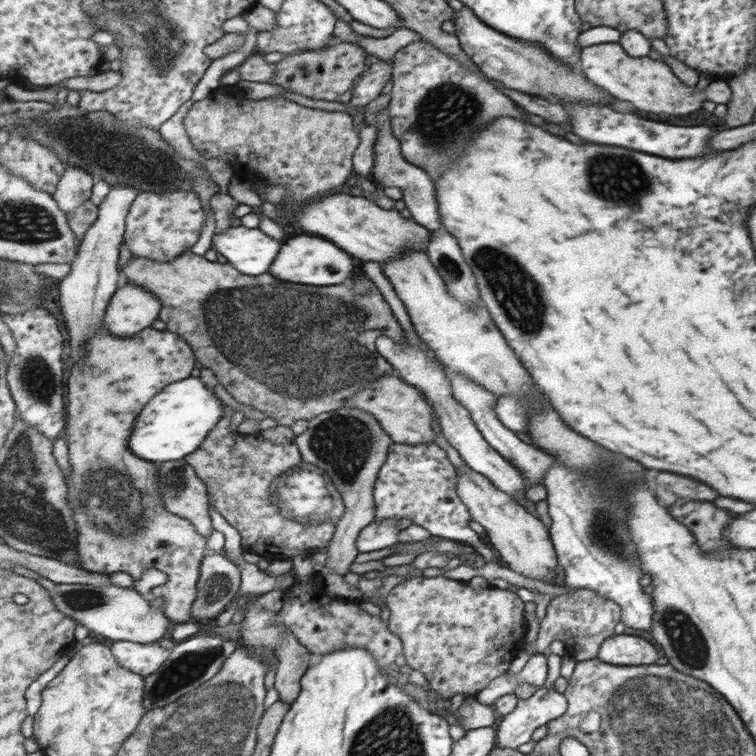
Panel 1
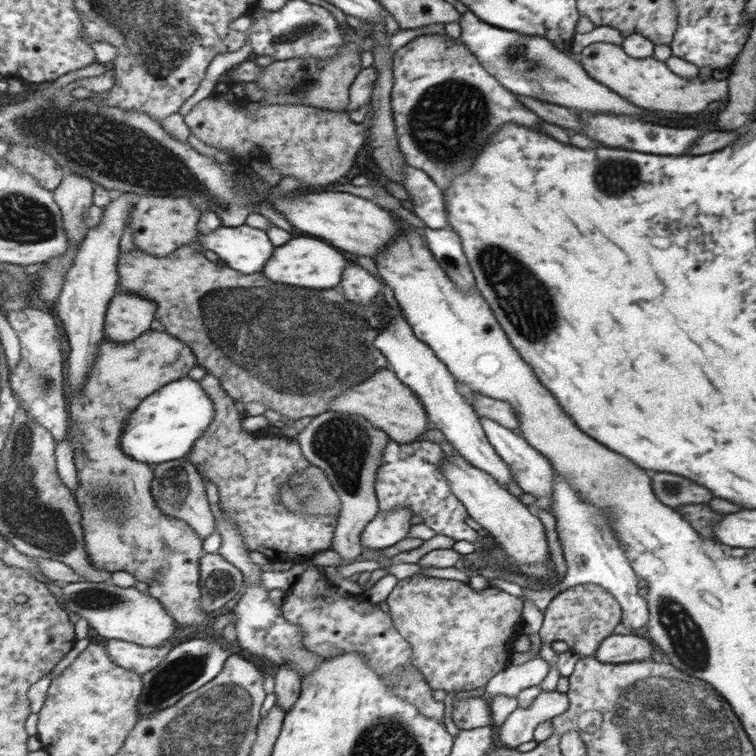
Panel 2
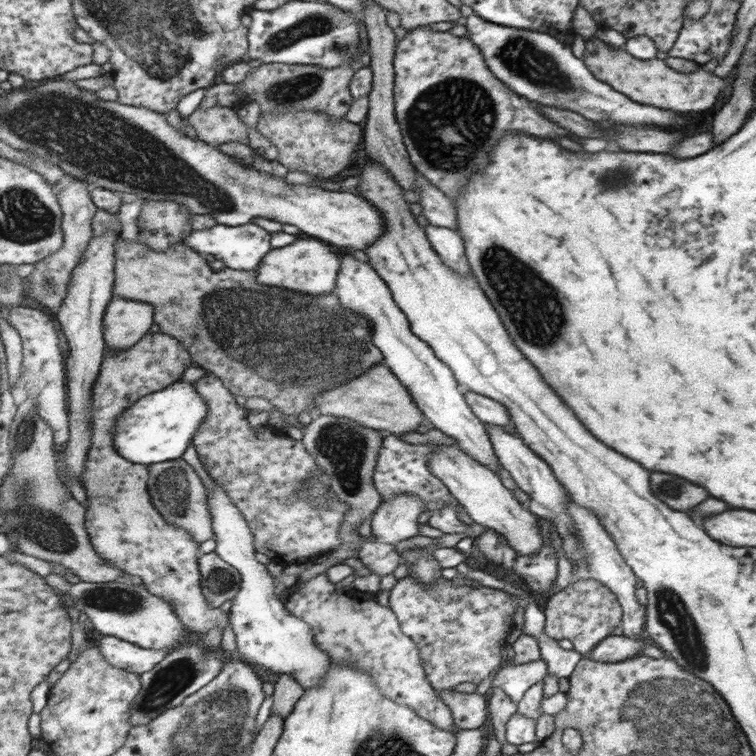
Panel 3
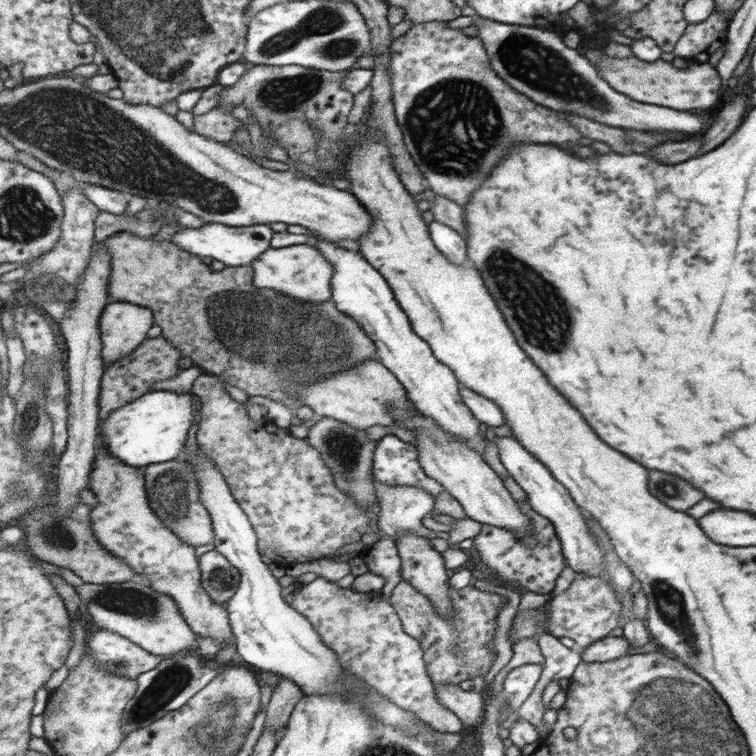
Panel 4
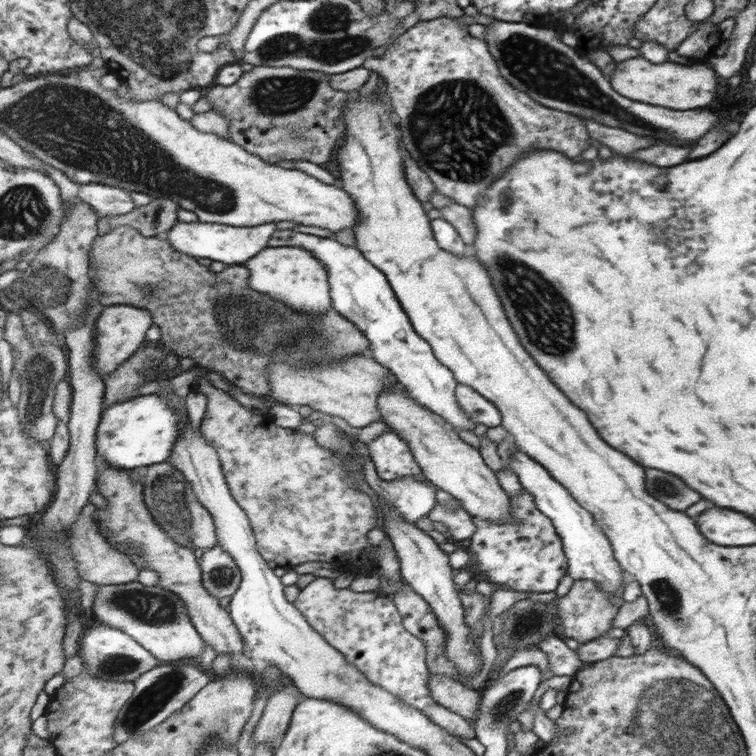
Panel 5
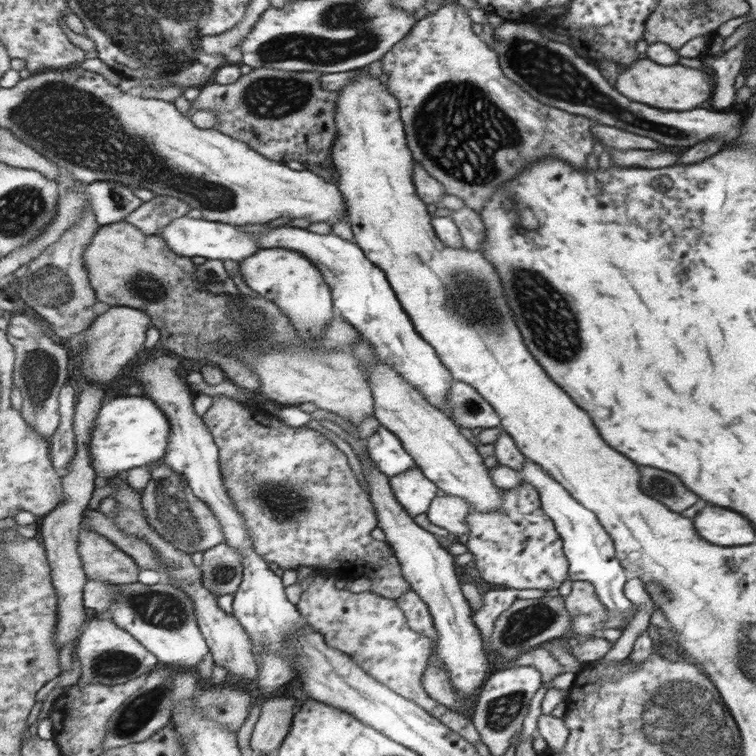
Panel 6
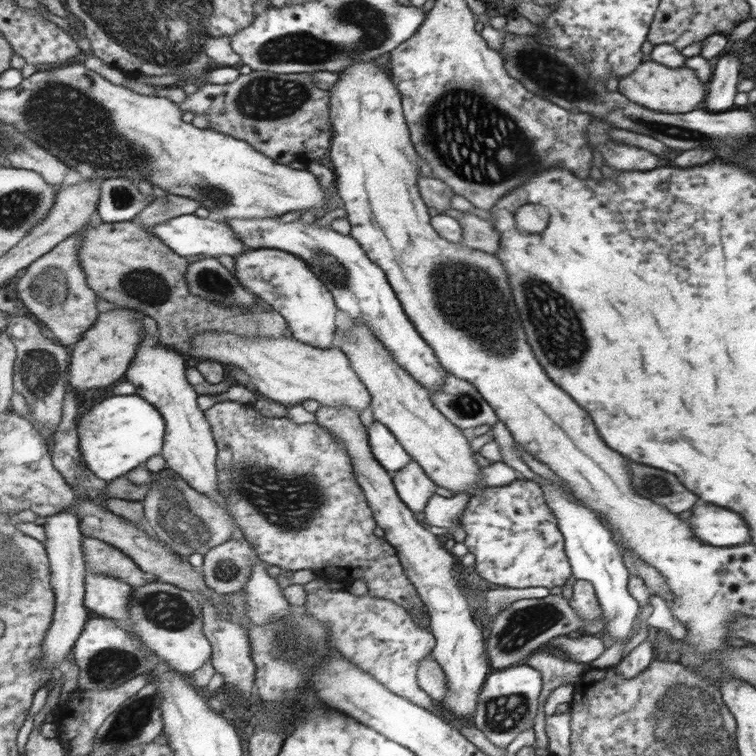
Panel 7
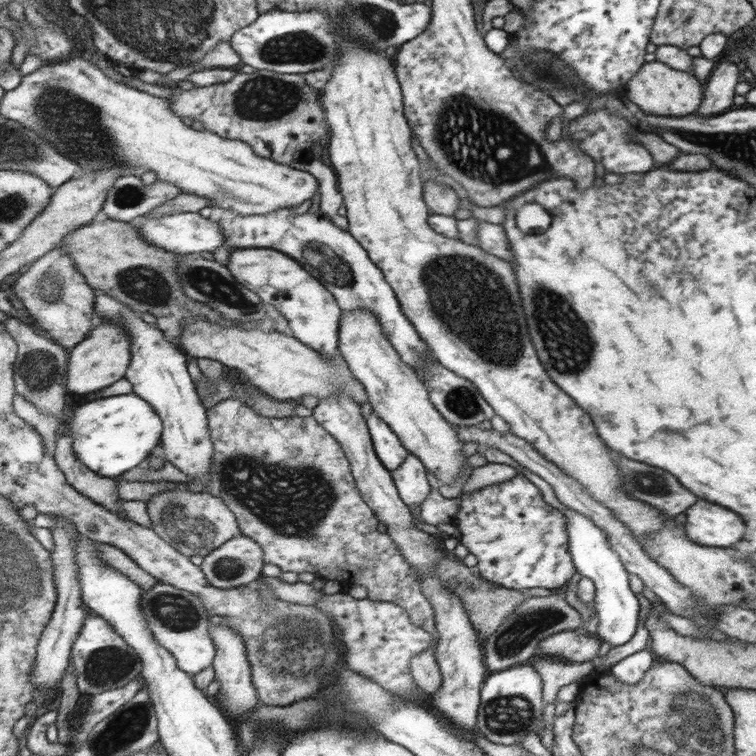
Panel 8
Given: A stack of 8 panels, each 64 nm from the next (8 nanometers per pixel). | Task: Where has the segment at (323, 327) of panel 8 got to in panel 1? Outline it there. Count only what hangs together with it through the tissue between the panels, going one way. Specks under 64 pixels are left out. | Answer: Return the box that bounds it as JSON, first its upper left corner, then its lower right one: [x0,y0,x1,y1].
[268,236,359,286]

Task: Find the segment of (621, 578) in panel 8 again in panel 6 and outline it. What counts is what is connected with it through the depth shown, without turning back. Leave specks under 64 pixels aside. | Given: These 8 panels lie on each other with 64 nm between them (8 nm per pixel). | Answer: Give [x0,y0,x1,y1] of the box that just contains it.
[520,460,633,615]

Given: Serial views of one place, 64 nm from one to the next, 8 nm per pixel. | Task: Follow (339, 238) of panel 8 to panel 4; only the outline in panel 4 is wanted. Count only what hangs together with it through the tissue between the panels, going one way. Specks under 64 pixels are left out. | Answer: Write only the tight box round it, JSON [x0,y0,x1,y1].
[270,231,487,455]

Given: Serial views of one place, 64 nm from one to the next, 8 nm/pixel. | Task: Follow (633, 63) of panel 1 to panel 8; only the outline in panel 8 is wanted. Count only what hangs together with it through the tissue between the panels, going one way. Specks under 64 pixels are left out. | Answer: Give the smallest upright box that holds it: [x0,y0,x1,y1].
[625,60,705,117]

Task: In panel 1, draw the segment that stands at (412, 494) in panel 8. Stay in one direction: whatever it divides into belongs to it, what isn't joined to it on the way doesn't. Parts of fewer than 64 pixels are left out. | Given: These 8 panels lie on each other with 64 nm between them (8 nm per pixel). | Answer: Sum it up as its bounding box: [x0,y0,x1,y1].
[355,520,401,552]

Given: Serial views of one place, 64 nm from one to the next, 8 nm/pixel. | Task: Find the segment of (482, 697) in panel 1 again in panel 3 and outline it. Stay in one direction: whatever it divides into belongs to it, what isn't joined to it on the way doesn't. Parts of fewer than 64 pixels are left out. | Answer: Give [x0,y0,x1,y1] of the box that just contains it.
[490,658,547,704]

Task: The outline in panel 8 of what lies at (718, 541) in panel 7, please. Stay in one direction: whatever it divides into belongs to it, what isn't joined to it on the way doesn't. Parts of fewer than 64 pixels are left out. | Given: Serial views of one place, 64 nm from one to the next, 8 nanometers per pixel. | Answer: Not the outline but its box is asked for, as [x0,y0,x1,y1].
[683,500,747,548]

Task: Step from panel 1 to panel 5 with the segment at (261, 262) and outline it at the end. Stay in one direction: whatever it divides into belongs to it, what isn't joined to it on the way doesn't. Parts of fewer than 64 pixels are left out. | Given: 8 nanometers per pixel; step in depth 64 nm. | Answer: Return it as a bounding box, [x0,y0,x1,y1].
[165,222,277,265]

